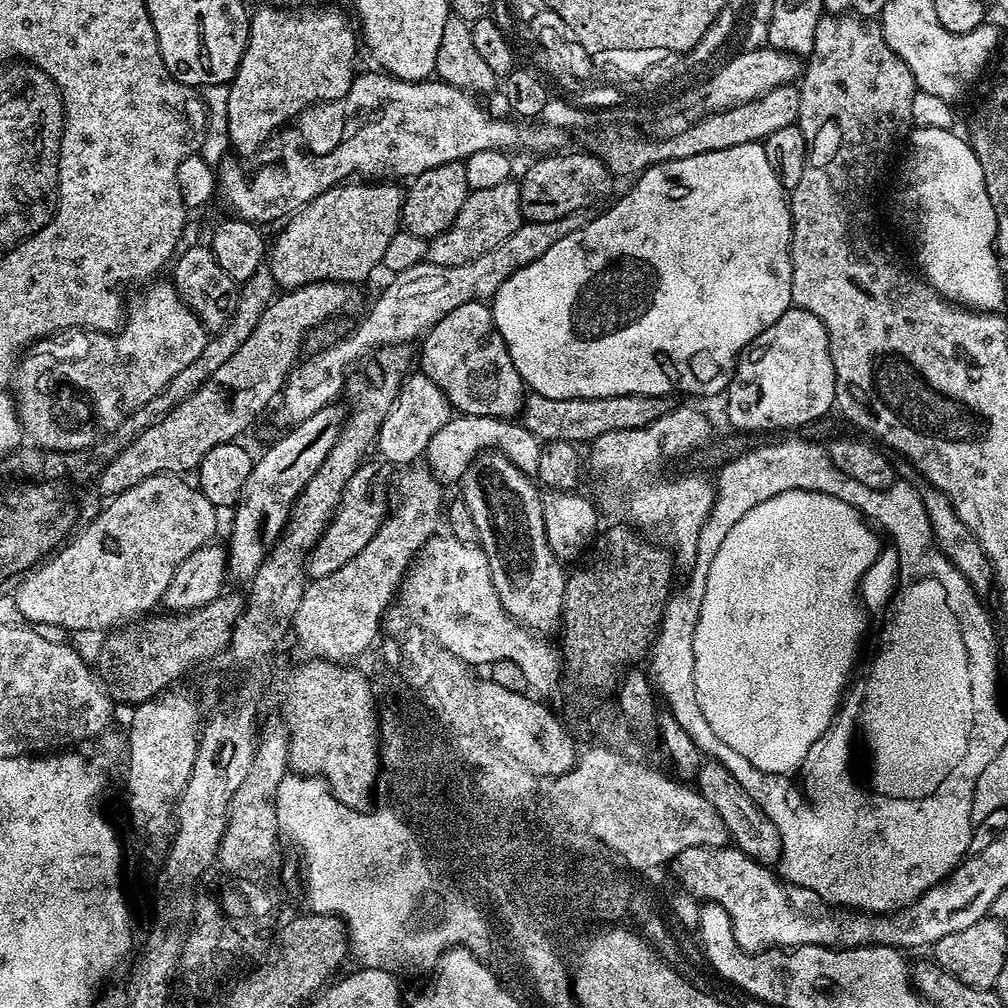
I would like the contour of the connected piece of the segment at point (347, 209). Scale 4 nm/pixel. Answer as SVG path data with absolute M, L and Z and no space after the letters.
M345 182L305 204L287 221L289 224L281 230L276 245L270 248L270 267L281 289L295 290L303 284L316 284L320 280L361 282L376 267L379 269L383 265L386 246L390 246L390 238L394 238L402 224L404 192L396 182L376 183L380 182Z

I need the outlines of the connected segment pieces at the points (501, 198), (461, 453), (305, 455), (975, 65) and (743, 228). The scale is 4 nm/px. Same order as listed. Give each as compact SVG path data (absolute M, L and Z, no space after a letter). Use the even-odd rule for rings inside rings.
M515 179L502 182L502 186L489 186L487 190L469 191L466 202L454 218L450 227L437 236L431 237L426 244L426 260L429 265L437 268L449 268L450 266L462 266L472 260L482 258L494 246L498 246L524 220L520 209L520 186Z
M462 414L452 417L434 434L424 458L436 479L444 484L461 481L473 458L483 451L491 450L503 453L523 474L534 476L541 458L541 447L541 441L517 421L494 416L465 416Z
M329 406L318 410L300 423L293 423L281 440L276 440L261 456L253 463L250 470L250 478L246 478L244 494L240 498L240 503L235 505L234 513L236 517L232 520L232 542L228 545L230 559L228 562L227 575L236 580L251 581L255 573L262 566L264 560L272 551L273 545L280 538L281 533L288 523L288 517L292 512L292 506L299 497L300 492L310 482L319 467L326 462L327 455L330 454L331 448L336 444L340 436L341 428L346 421L345 411Z
M934 14L932 20L920 20L920 24L916 24L916 32L912 32L912 44L916 44L916 48L908 48L912 60L904 61L919 91L952 102L979 78L980 71L987 66L988 59L993 59L1001 40L999 30L991 22L980 24L966 34L954 34L946 30L946 26L938 22L938 14Z
M757 142L754 144L743 144L742 146L730 146L726 150L714 150L713 152L698 154L697 156L682 158L681 160L667 160L661 164L654 164L651 168L643 169L643 171L635 177L635 180L636 185L634 185L613 208L606 209L601 216L593 215L586 226L582 226L578 230L566 234L566 238L554 242L554 246L550 246L550 250L546 250L546 254L542 254L542 258L530 262L530 266L518 270L510 278L506 278L506 282L502 282L502 286L496 291L495 296L491 297L490 307L492 309L492 317L496 323L496 329L500 331L502 338L506 342L508 353L514 362L514 366L518 370L518 374L523 378L525 385L527 385L533 393L545 395L546 398L556 399L598 399L618 395L667 397L669 393L672 392L670 391L671 388L677 388L678 391L689 392L692 396L716 396L719 392L721 395L731 382L732 375L736 373L736 362L740 359L748 345L751 344L752 341L757 340L770 326L774 326L774 322L778 322L778 318L782 318L782 314L786 314L788 308L793 307L791 254L792 210L785 188L780 184L780 179L774 174L770 162L766 158L766 150L764 149L763 143Z

